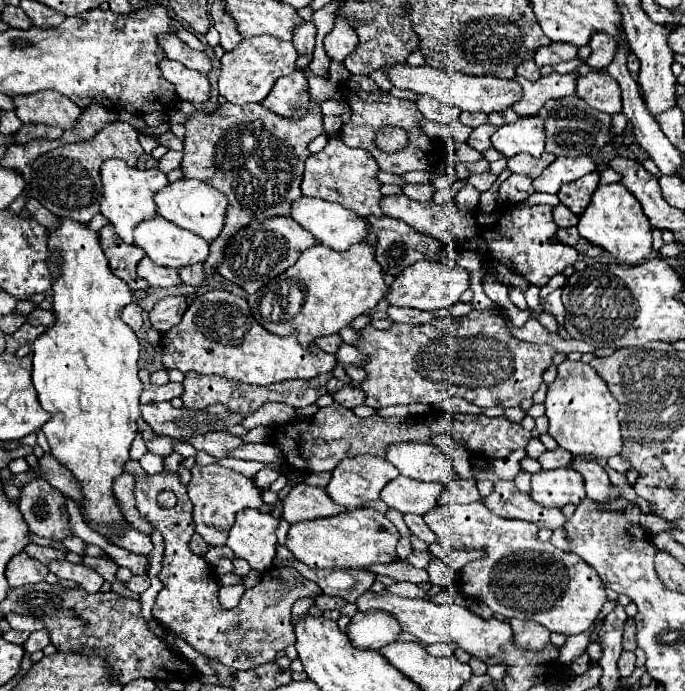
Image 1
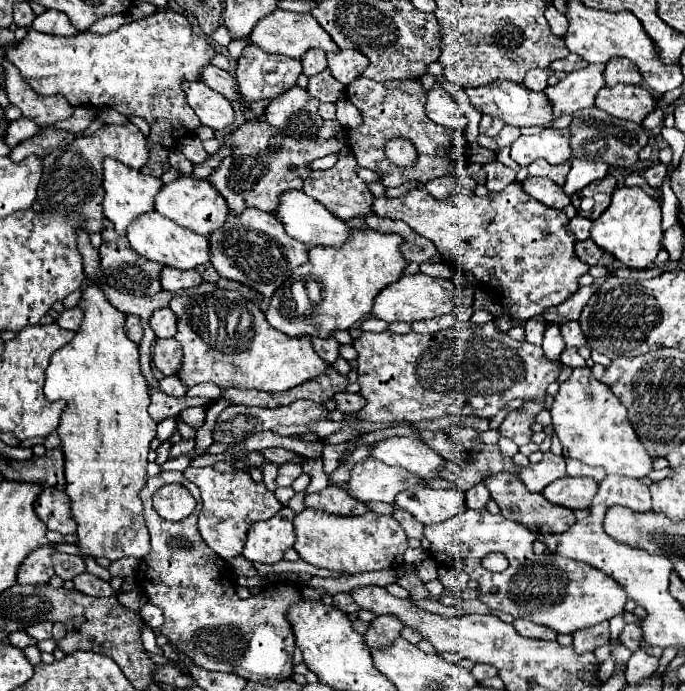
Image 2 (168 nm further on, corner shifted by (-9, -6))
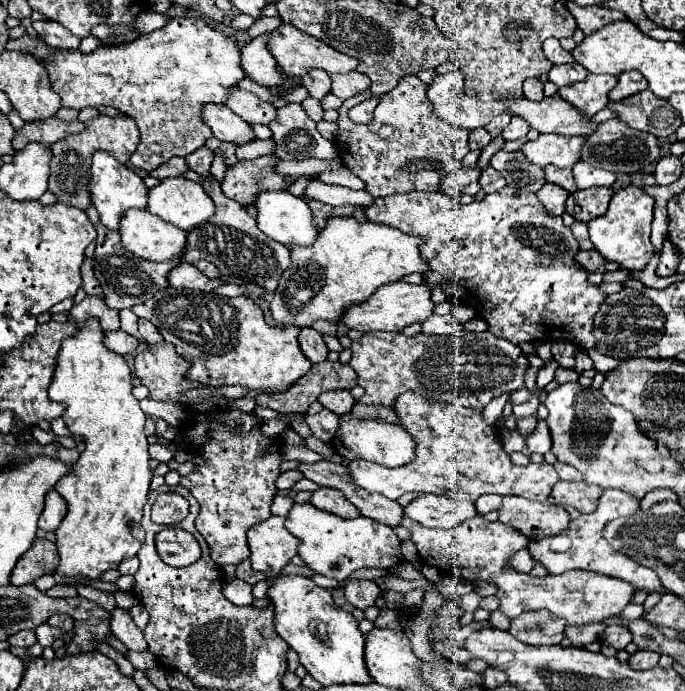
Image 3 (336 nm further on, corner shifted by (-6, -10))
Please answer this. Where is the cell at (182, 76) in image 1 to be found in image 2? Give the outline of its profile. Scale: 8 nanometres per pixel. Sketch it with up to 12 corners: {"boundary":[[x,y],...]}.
{"boundary":[[184,81],[188,105],[202,125],[224,129],[234,111],[202,81]]}

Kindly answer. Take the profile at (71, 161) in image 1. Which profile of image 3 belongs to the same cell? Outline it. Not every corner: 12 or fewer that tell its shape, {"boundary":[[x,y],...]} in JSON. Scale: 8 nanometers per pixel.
{"boundary":[[99,115],[51,145],[49,191],[85,211],[91,155],[127,163],[139,145],[129,115]]}

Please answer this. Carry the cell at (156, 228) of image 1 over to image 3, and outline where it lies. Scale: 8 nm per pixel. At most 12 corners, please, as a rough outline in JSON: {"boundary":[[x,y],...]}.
{"boundary":[[129,209],[121,245],[149,261],[183,255],[185,231]]}

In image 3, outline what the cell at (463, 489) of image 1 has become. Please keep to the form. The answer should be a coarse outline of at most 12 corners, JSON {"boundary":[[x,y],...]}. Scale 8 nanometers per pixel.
{"boundary":[[483,495],[475,503],[477,513],[497,511],[501,495]]}

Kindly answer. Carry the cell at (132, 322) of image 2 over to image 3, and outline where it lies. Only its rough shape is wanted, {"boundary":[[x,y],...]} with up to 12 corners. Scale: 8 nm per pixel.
{"boundary":[[121,331],[105,333],[103,343],[117,355],[139,345],[137,337]]}

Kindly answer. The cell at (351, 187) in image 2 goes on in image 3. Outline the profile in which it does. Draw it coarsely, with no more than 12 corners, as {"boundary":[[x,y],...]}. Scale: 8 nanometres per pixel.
{"boundary":[[307,201],[315,227],[323,229],[333,207]]}

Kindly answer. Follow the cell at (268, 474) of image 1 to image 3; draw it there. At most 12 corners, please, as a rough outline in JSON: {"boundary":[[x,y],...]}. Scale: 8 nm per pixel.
{"boundary":[[285,471],[277,477],[277,489],[289,491],[303,479],[301,471]]}

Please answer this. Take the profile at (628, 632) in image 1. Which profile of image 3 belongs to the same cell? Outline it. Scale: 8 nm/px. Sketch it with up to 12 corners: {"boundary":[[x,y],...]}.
{"boundary":[[609,625],[601,643],[625,649],[631,633],[625,627]]}

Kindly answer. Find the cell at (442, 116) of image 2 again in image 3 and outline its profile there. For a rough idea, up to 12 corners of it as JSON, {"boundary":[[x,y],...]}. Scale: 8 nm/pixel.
{"boundary":[[459,69],[427,91],[435,113],[469,131],[507,111],[465,95]]}

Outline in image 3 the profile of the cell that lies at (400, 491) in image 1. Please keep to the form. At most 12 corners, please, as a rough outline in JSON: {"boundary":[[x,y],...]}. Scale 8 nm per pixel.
{"boundary":[[419,495],[405,515],[423,527],[457,527],[475,503]]}

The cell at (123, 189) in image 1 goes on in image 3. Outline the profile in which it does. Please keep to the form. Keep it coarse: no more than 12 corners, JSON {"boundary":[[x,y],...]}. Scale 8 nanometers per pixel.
{"boundary":[[107,151],[91,157],[89,193],[117,231],[127,209],[147,207],[143,179]]}

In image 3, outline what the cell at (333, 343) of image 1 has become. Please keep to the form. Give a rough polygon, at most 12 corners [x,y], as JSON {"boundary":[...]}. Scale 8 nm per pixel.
{"boundary":[[301,329],[299,345],[311,363],[327,359],[321,333]]}

